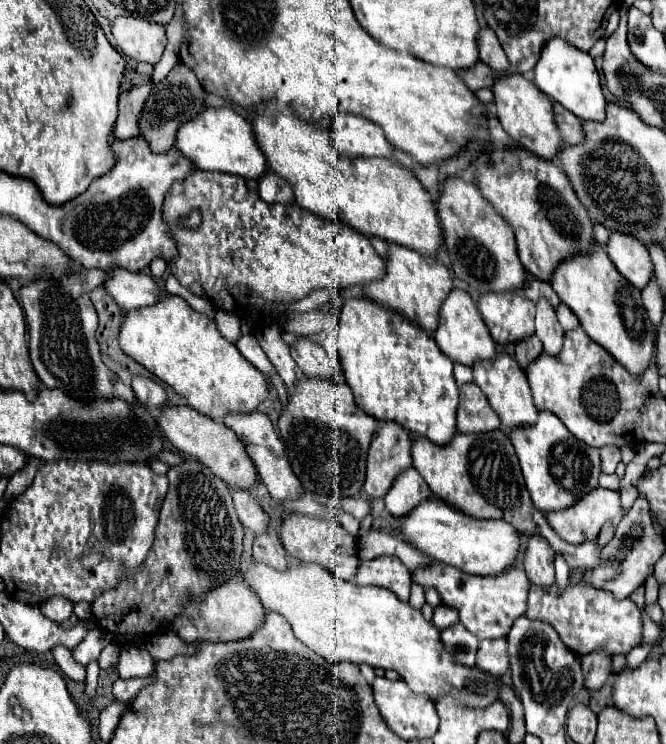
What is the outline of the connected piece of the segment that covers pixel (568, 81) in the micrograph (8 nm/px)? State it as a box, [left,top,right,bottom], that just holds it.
[533,39,605,121]

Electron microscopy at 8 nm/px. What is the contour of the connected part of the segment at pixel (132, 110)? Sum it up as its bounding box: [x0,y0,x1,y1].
[113,81,153,139]

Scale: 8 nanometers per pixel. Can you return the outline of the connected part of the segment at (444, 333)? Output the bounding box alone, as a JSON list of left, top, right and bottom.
[433,289,495,367]

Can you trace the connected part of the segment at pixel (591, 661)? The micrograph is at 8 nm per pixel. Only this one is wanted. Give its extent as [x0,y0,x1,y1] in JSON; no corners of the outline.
[581,651,611,691]

